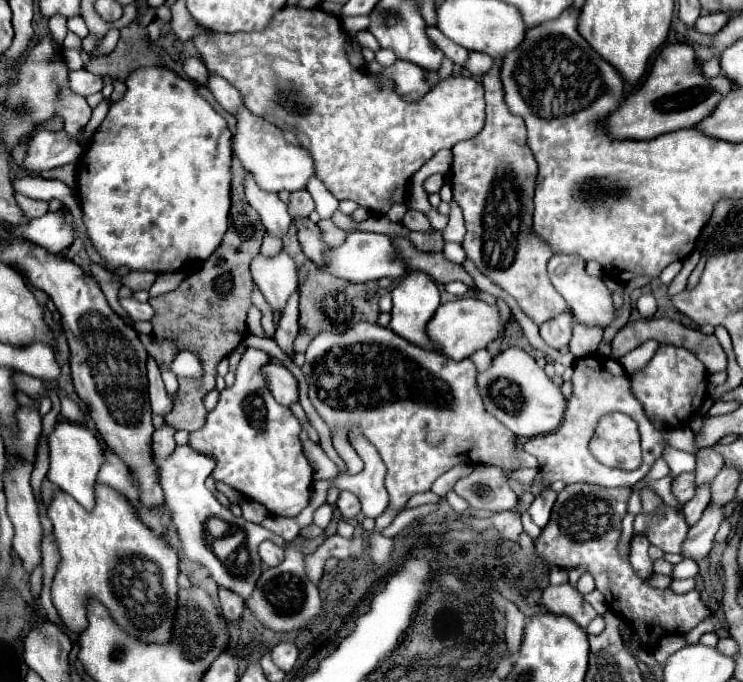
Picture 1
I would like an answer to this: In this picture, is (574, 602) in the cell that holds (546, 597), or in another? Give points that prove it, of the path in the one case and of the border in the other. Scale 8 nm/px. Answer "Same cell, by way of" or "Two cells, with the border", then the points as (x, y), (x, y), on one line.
Same cell, by way of (560, 602)

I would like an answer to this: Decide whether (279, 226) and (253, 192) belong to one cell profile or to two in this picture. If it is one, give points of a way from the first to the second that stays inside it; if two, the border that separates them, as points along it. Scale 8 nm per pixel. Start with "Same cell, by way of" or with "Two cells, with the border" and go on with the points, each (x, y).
Same cell, by way of (282, 222)

